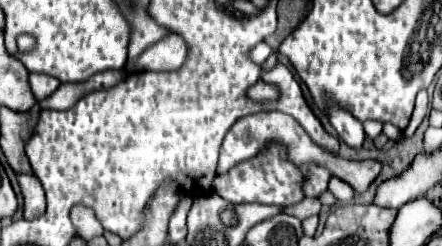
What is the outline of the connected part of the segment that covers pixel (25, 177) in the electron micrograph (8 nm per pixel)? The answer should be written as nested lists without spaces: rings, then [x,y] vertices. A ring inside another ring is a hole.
[[[18,173],[18,183],[22,189],[22,197],[24,197],[24,219],[40,217],[44,213],[46,195],[40,187],[38,177],[28,175],[28,173]]]

